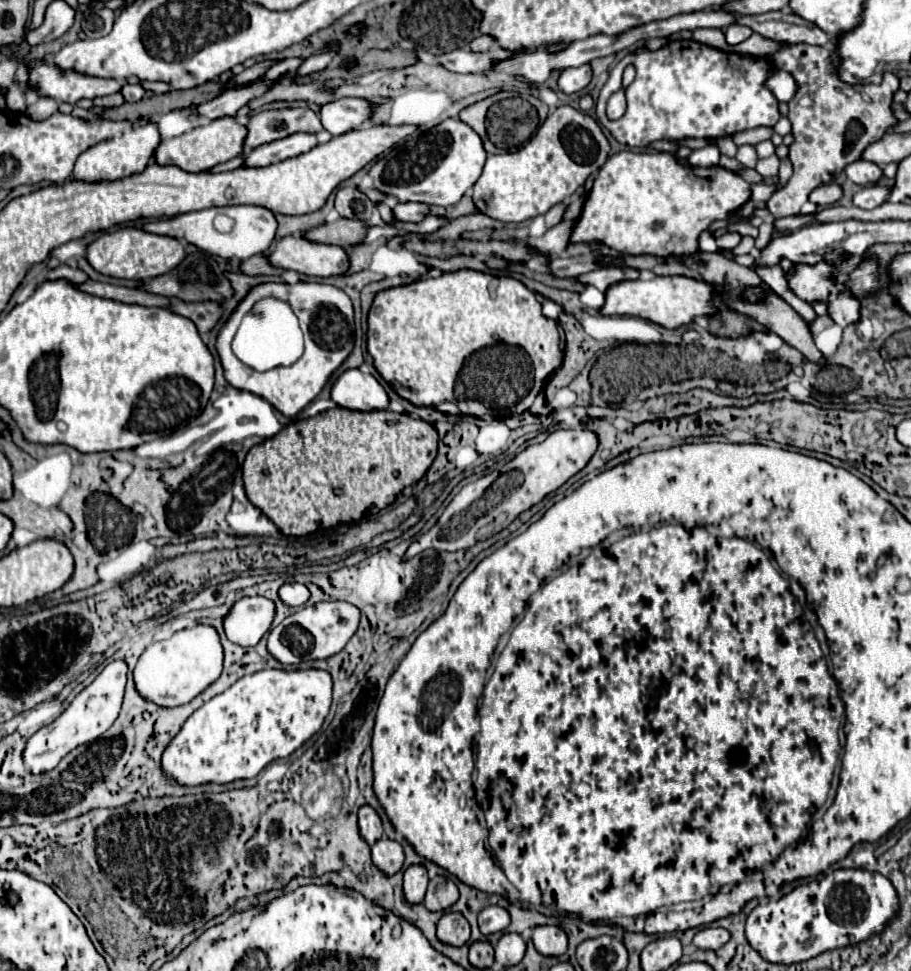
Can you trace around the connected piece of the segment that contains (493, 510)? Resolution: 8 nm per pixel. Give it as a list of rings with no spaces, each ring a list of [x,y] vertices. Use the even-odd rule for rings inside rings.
[[[553,431],[545,441],[529,445],[515,459],[509,461],[509,471],[493,471],[469,485],[465,485],[453,501],[447,505],[433,529],[427,531],[421,539],[413,541],[403,555],[403,561],[409,561],[417,553],[433,547],[441,551],[459,551],[473,547],[477,541],[485,541],[513,523],[523,511],[537,505],[545,495],[559,489],[575,473],[579,473],[593,453],[597,451],[599,437],[593,431]]]

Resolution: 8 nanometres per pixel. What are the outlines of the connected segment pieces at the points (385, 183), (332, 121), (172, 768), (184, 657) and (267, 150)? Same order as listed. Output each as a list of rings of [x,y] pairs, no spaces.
[[[445,119],[437,127],[413,137],[411,141],[403,141],[401,145],[395,145],[393,151],[389,149],[383,153],[371,167],[369,175],[379,191],[383,191],[389,197],[395,197],[399,201],[415,201],[415,203],[427,203],[427,205],[455,205],[465,191],[479,179],[483,163],[485,163],[487,151],[481,143],[481,137],[461,119]]]
[[[337,99],[321,105],[319,117],[323,129],[331,135],[343,135],[347,131],[361,129],[361,125],[369,119],[369,105],[365,99]]]
[[[265,669],[245,675],[185,721],[161,757],[163,771],[181,785],[251,779],[267,763],[289,757],[321,729],[331,695],[331,673],[321,669]]]
[[[197,625],[177,631],[173,637],[149,645],[137,661],[133,671],[139,695],[161,707],[175,707],[189,703],[213,681],[219,679],[223,667],[223,645],[213,625]]]
[[[293,133],[285,139],[277,139],[273,143],[267,143],[267,145],[253,149],[251,155],[247,157],[245,165],[247,167],[265,167],[271,163],[279,163],[279,161],[285,161],[289,157],[297,157],[301,153],[307,153],[315,145],[317,145],[317,135]]]

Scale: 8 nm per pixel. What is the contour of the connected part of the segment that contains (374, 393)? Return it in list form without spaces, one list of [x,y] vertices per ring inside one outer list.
[[[361,369],[343,371],[331,387],[331,399],[339,407],[357,411],[387,409],[389,405],[383,385],[371,373],[363,373]]]

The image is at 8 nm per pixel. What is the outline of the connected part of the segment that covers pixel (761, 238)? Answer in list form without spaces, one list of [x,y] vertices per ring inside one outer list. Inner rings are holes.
[[[764,223],[759,228],[758,238],[755,239],[755,248],[757,251],[761,250],[767,243],[772,239],[771,237],[774,234],[774,225],[773,223]]]

